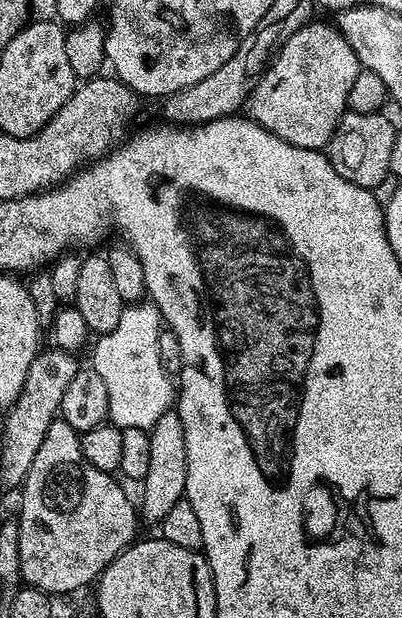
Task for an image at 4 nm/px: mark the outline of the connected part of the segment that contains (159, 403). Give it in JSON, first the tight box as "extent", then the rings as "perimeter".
{"extent":[92,301,176,432],"perimeter":[[[149,301],[141,303],[131,303],[123,306],[120,313],[120,322],[112,333],[104,333],[93,340],[94,361],[92,368],[100,375],[104,381],[105,388],[108,389],[108,415],[109,422],[119,429],[140,429],[149,432],[150,428],[164,417],[176,403],[176,383],[175,380],[160,365],[160,333],[164,329],[162,315],[158,308]]]}

